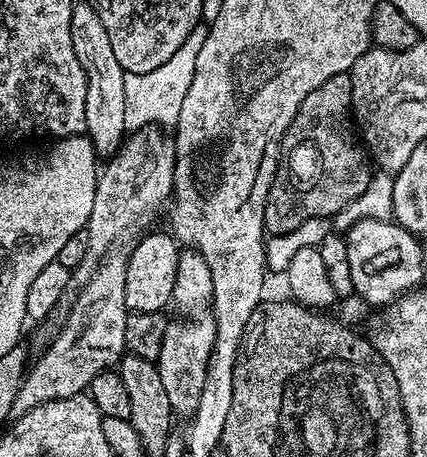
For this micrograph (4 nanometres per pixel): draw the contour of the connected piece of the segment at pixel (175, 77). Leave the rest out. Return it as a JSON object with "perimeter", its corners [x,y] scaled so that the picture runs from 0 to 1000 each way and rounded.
{"perimeter":[[[457,77],[443,81],[384,138],[365,147],[365,155],[344,160],[300,160],[290,173],[290,256],[304,278],[391,278],[405,276],[422,252],[422,232],[431,225],[431,208],[440,208],[440,190],[450,190],[450,168],[459,164],[459,129],[468,123],[473,81]]]}

